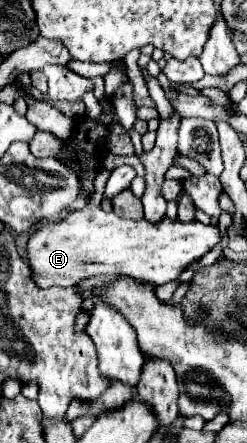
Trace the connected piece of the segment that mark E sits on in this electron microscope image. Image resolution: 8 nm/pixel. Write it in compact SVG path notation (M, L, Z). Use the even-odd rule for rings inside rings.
M84 207L80 211L72 211L66 219L60 223L48 223L40 225L28 239L28 265L32 271L32 279L36 287L46 289L52 285L60 287L74 287L82 279L96 277L96 275L128 275L134 279L142 279L154 285L164 285L168 281L174 281L182 269L206 255L216 243L220 241L220 231L214 225L202 225L200 221L194 223L180 223L180 221L170 221L164 217L158 225L150 225L146 219L132 221L132 219L122 219L114 213L108 213L104 209L90 209Z

